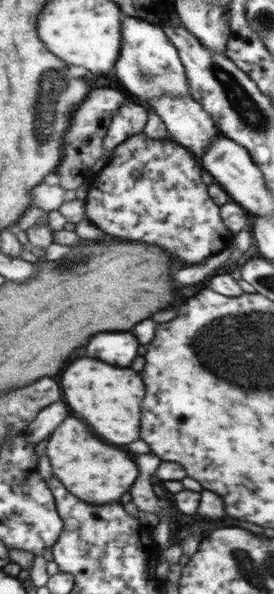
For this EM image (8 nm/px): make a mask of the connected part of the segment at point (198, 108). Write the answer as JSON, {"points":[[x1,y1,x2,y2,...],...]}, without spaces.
{"points":[[161,95,148,104,164,123,170,137,195,155,203,155,207,146,222,135,210,113,191,97]]}

